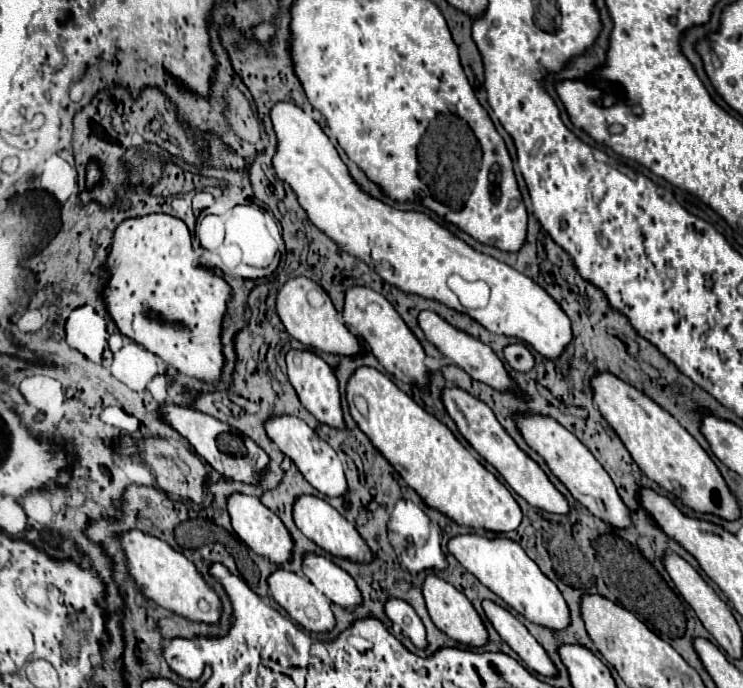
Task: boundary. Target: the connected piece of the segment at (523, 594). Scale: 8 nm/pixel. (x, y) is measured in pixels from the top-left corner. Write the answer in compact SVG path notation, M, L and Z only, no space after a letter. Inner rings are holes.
M459 534L447 542L447 548L465 570L469 570L483 586L495 592L505 604L523 614L527 620L551 630L563 630L569 624L569 608L559 588L537 568L517 542L505 536L485 538L479 534Z

